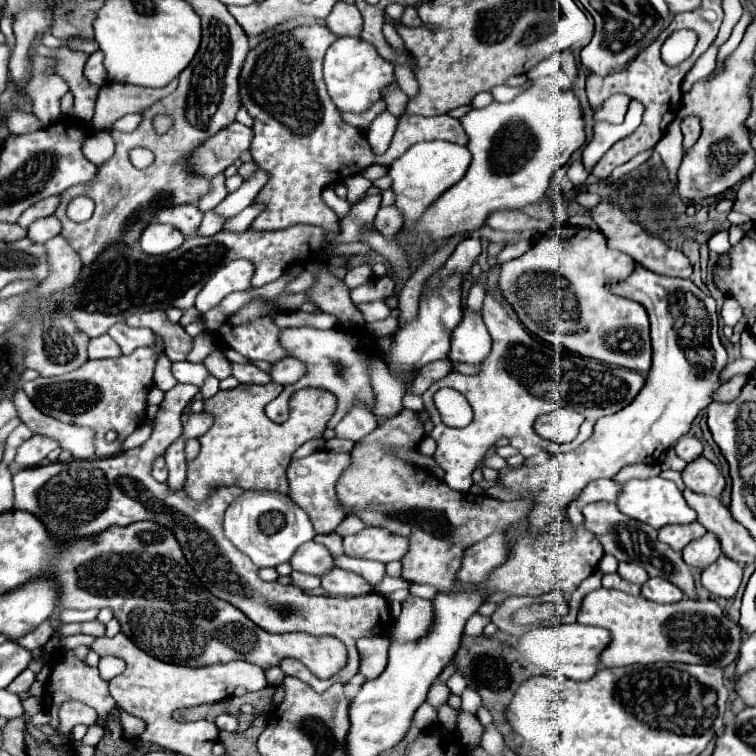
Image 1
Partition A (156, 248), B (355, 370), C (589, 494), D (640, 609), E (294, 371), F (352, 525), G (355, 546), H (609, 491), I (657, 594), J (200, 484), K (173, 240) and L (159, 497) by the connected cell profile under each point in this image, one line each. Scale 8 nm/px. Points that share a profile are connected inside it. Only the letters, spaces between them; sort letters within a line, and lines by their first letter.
A K
B
C H
D
E
F
G
I
J
L

